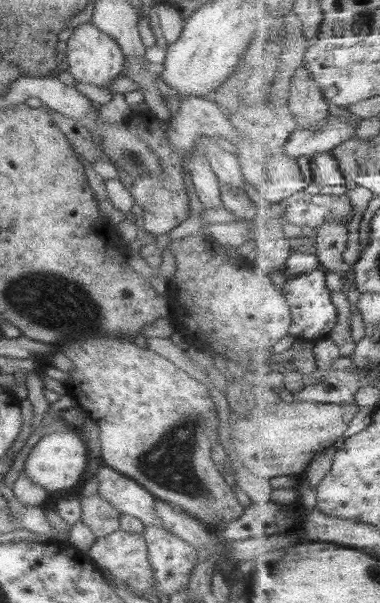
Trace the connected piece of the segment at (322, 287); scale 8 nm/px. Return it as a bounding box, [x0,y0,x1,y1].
[280,267,338,340]

